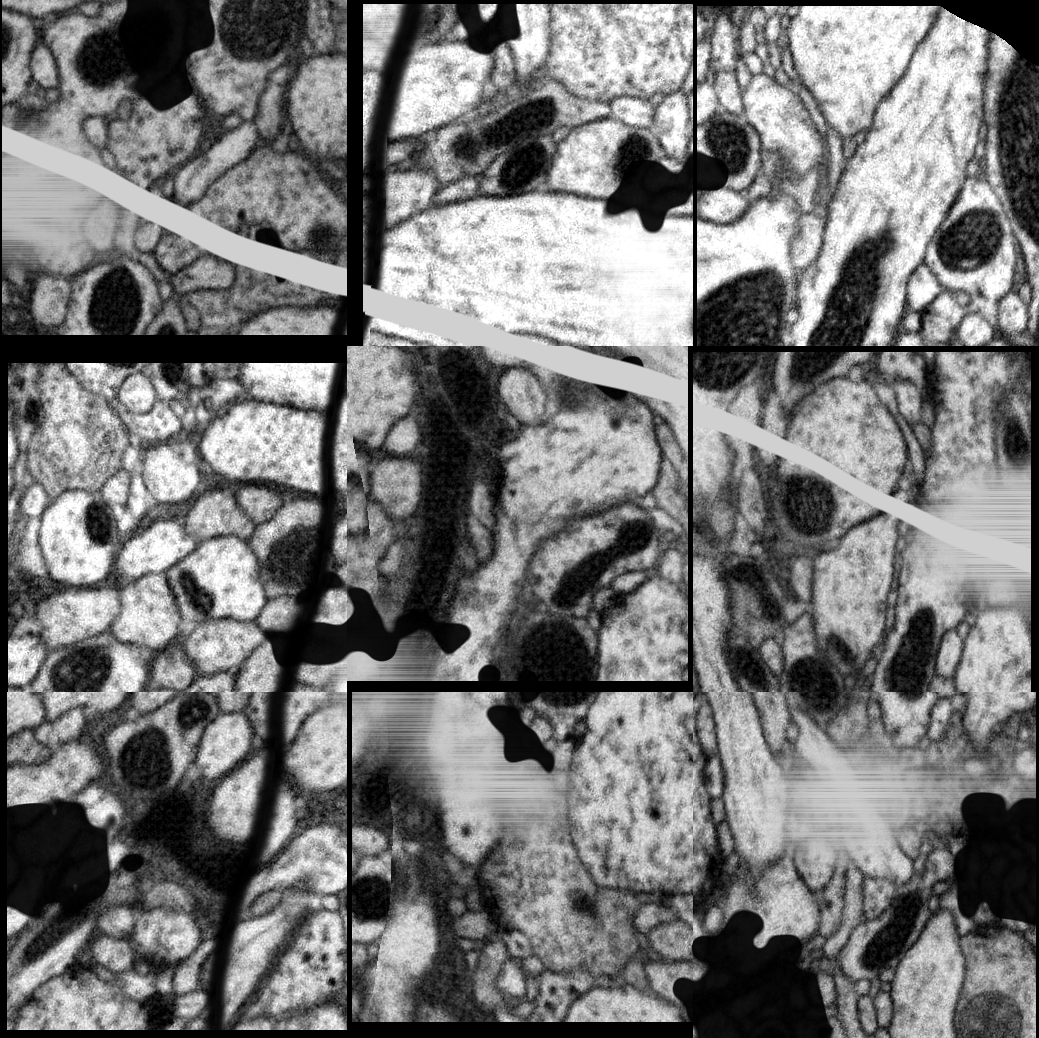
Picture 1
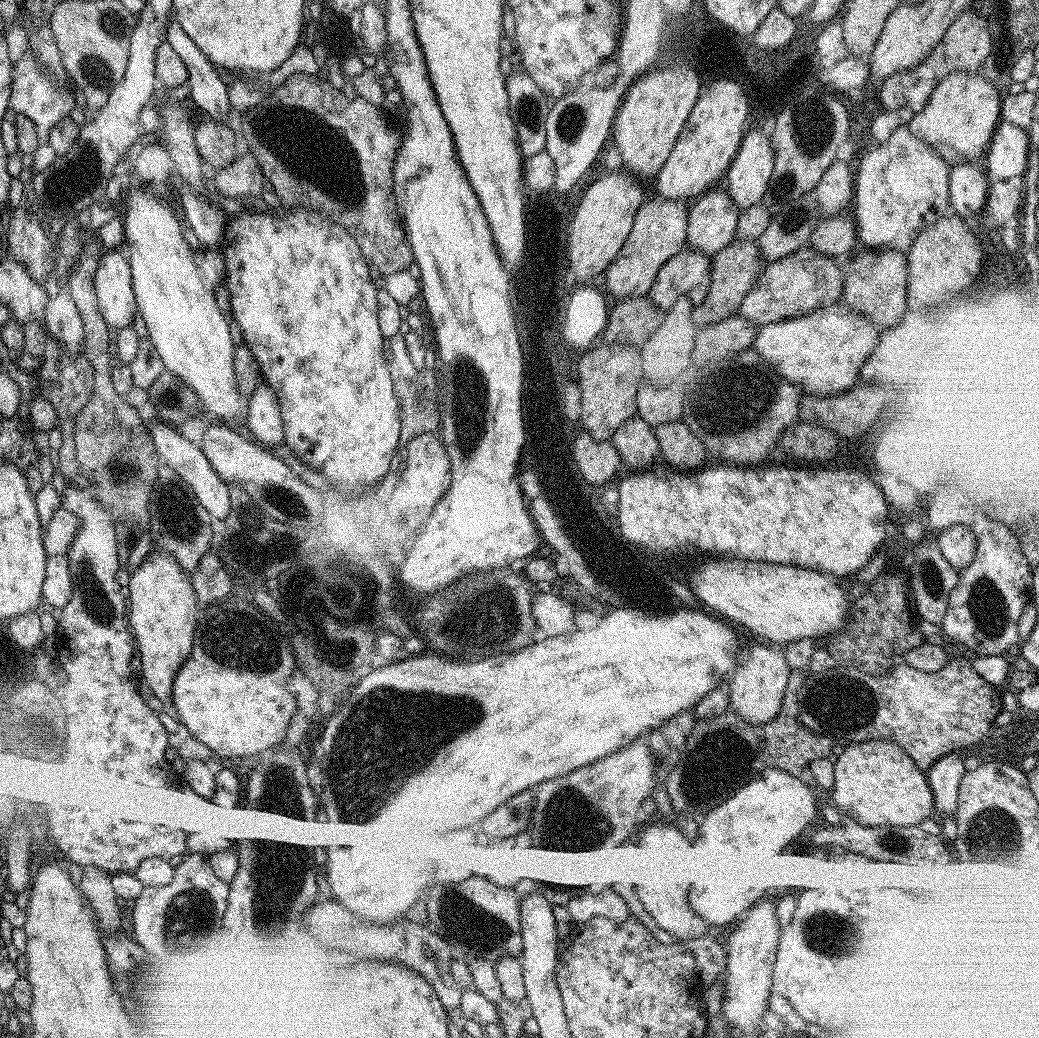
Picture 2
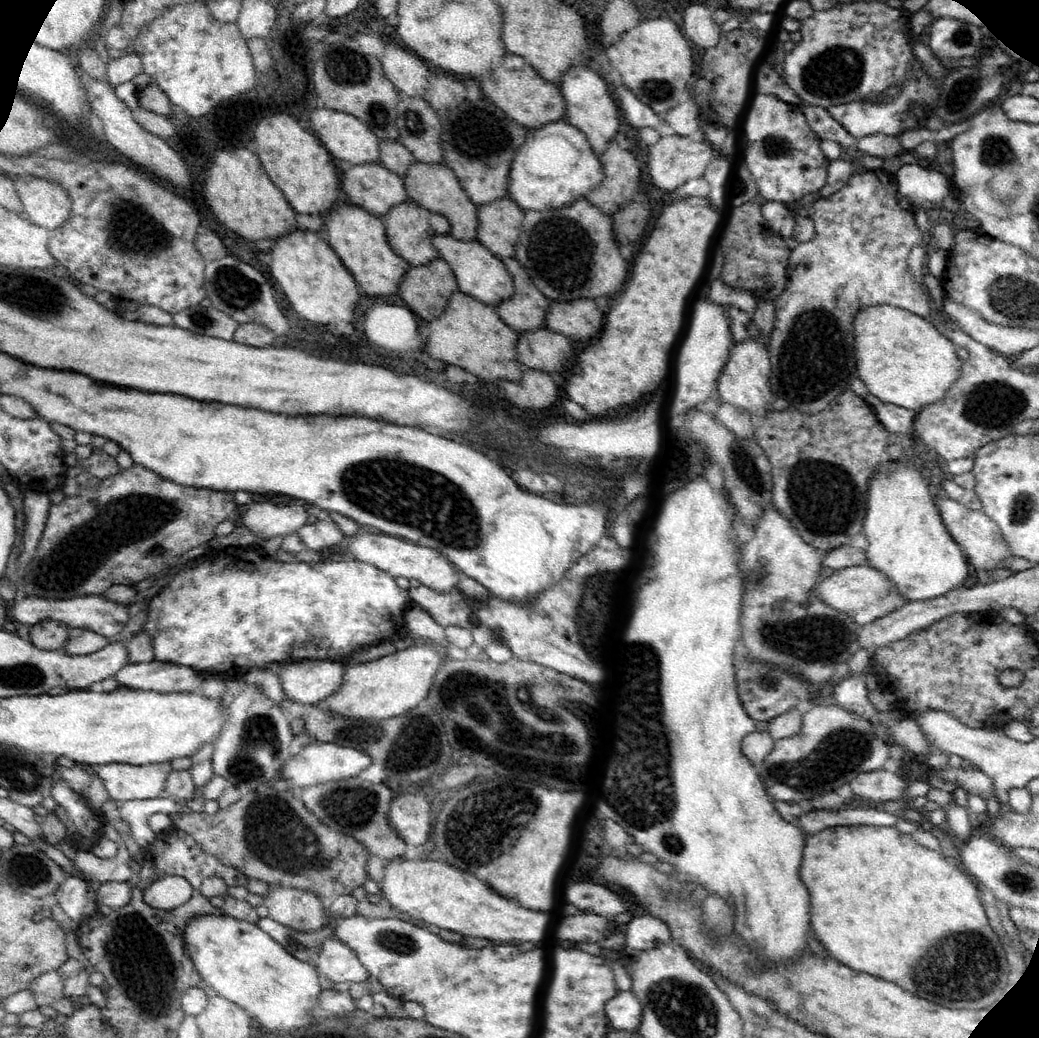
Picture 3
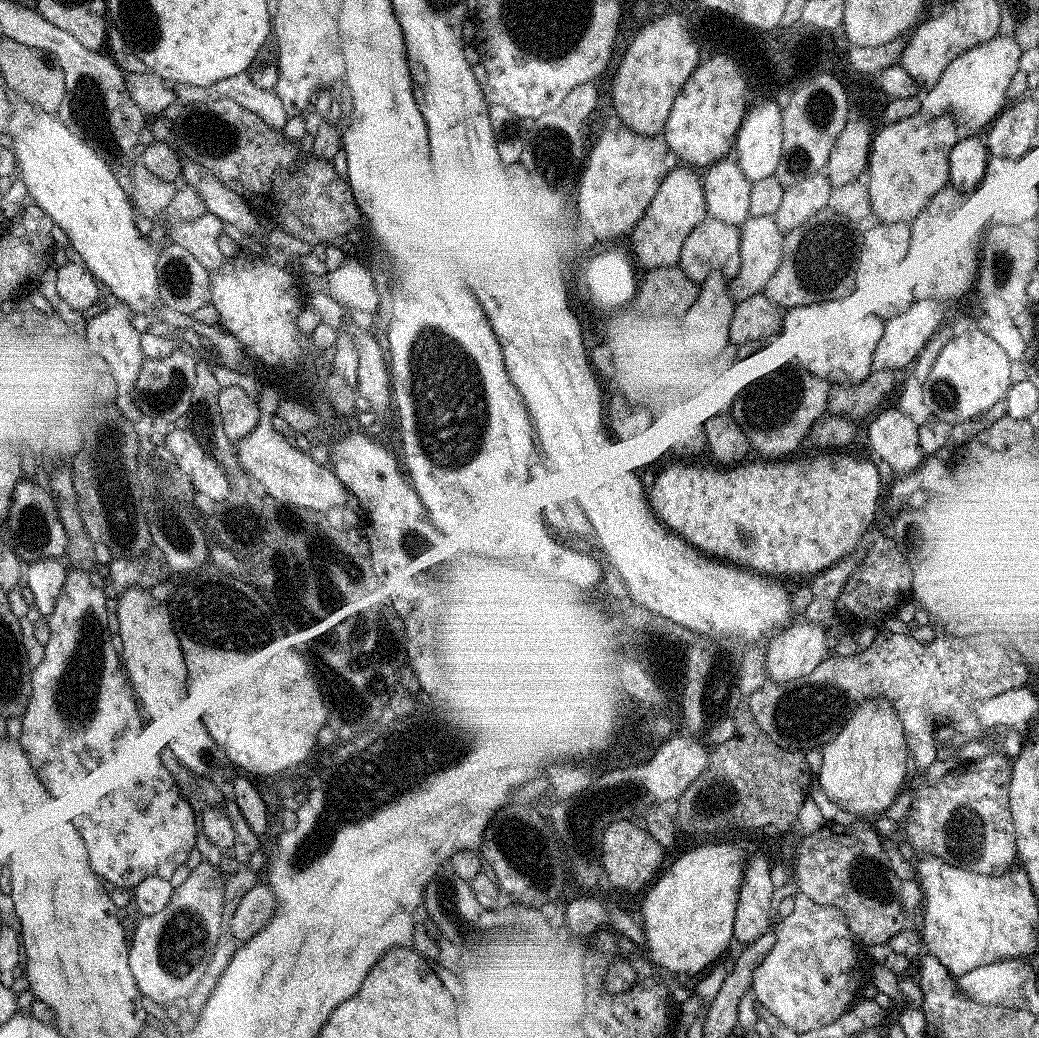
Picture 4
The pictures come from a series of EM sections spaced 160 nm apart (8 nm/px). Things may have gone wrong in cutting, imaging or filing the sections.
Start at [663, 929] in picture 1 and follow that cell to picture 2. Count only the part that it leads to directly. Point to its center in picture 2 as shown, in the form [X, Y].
[216, 143]

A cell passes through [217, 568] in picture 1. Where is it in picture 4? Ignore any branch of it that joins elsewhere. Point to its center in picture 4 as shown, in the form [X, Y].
[842, 349]

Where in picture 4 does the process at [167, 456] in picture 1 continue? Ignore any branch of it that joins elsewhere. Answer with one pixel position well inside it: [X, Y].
[895, 437]

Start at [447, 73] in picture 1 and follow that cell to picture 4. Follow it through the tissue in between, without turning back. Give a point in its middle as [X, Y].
[689, 914]

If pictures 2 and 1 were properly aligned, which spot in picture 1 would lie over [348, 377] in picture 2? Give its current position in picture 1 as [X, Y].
[641, 720]

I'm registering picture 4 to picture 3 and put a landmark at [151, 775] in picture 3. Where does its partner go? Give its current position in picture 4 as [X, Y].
[93, 307]

